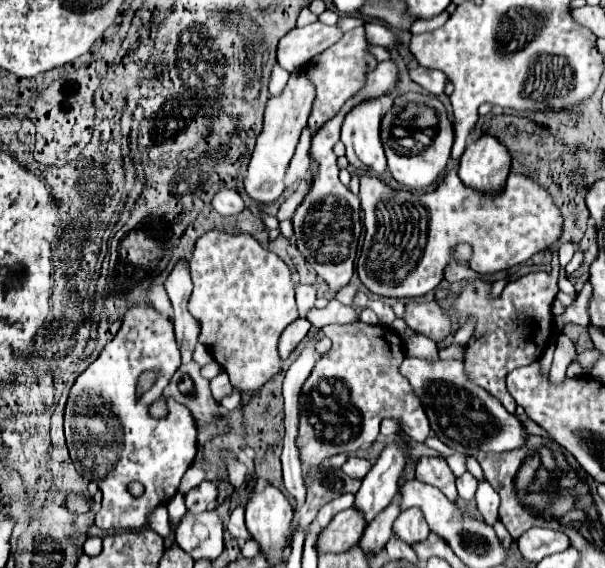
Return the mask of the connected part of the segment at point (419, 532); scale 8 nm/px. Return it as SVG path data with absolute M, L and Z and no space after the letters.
M406 509L394 521L394 533L400 539L404 539L408 545L412 545L412 543L426 539L430 529L428 529L428 523L424 521L424 515L420 509Z

